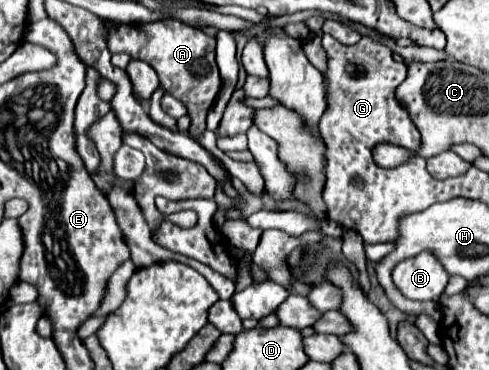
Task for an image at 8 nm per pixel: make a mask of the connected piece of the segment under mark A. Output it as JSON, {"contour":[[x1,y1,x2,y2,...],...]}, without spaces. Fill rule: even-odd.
{"contour":[[160,19,144,25,122,25,108,21,108,27,108,49,112,53,126,51,132,59,146,61,158,73,165,94,171,94,186,103,191,119,189,133,200,135,206,129,206,113,222,87,220,73,214,63,216,39,178,19]]}

